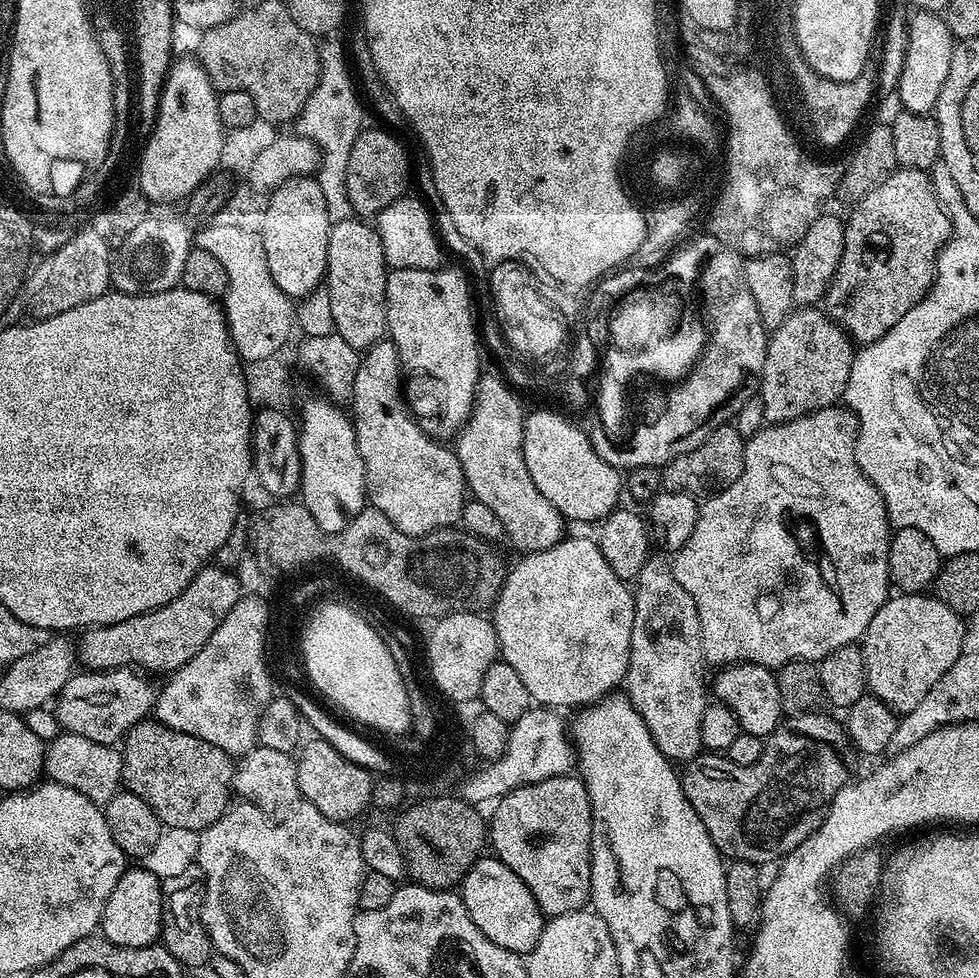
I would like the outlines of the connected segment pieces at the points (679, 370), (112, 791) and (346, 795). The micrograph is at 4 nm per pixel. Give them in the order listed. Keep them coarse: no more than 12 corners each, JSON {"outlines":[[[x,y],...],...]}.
{"outlines":[[[684,324],[644,349],[615,351],[598,368],[596,412],[612,440],[623,436],[634,375],[676,382],[707,344],[707,327]],[[61,731],[44,750],[53,784],[101,806],[122,788],[119,747]],[[329,740],[295,757],[301,797],[352,822],[371,805],[374,776]]]}

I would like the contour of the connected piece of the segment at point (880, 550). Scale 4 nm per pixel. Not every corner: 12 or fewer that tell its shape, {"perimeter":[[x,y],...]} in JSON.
{"perimeter":[[856,413],[747,437],[671,557],[709,665],[819,662],[890,598]]}

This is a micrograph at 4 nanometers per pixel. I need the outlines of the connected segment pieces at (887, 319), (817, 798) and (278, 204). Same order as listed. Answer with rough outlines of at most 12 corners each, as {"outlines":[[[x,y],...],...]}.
{"outlines":[[[929,173],[855,201],[822,304],[857,345],[927,296],[952,221]],[[824,710],[793,715],[758,762],[683,765],[725,857],[763,861],[784,828],[849,783]],[[314,178],[266,200],[266,262],[291,298],[321,287],[330,221]]]}

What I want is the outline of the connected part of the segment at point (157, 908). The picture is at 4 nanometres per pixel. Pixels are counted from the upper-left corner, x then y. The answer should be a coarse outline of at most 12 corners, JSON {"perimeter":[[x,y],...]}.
{"perimeter":[[129,867],[104,904],[105,940],[150,948],[164,927],[161,877]]}

